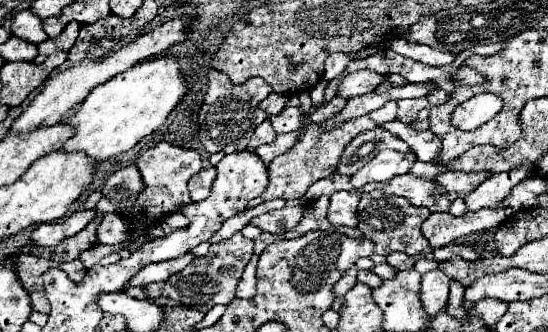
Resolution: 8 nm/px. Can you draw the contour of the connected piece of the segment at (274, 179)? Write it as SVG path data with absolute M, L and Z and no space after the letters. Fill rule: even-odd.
M369 115L351 119L349 123L343 123L341 127L327 131L327 133L321 133L317 129L317 123L311 123L305 131L305 135L285 155L279 155L277 159L271 161L271 165L269 165L269 187L257 199L249 201L247 207L255 207L257 203L271 201L271 199L277 199L277 197L281 197L281 199L301 199L305 195L305 191L315 181L329 177L337 171L339 159L343 155L343 149L349 145L349 141L355 139L357 135L369 131L369 129L375 129L375 123L369 119Z

